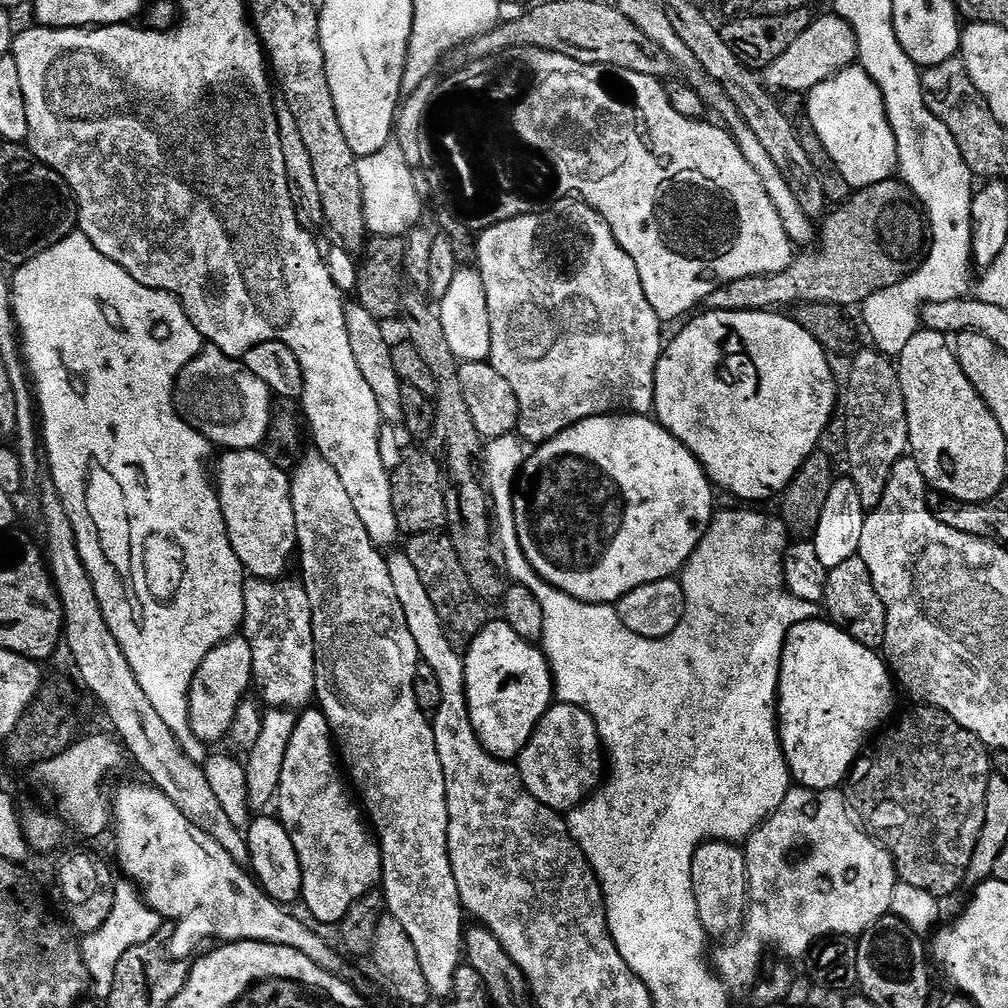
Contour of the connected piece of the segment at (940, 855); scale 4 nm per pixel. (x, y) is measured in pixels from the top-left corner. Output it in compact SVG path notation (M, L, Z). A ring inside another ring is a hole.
M916 706L913 709L913 712L906 713L900 721L897 719L891 726L885 727L882 732L884 737L877 742L876 749L869 756L861 755L853 764L846 781L846 799L851 811L858 817L859 823L867 829L872 839L883 846L892 856L893 862L896 863L897 877L920 890L926 890L927 894L945 898L945 896L954 895L960 887L965 887L968 878L970 858L974 854L974 846L978 846L978 834L982 834L982 822L986 822L986 786L988 779L994 775L992 756L990 749L977 736L970 734L970 730L958 726L958 722L954 722L954 718L950 718L950 714L927 706Z

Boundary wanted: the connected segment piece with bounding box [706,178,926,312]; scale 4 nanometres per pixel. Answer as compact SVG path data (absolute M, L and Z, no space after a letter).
M893 178L886 182L878 182L869 188L862 188L853 191L852 197L847 203L839 205L835 210L827 213L826 219L822 224L822 243L819 245L820 252L811 251L809 254L800 254L793 259L792 265L784 272L770 276L751 276L742 280L732 280L729 284L720 284L712 291L708 297L706 304L713 312L767 312L769 310L788 310L798 304L839 304L841 306L849 306L848 304L863 305L866 298L870 298L872 293L878 288L889 288L892 284L897 284L900 280L904 280L907 276L912 275L920 266L922 257L926 252L926 217L916 199L916 195L908 189L907 184L899 178Z

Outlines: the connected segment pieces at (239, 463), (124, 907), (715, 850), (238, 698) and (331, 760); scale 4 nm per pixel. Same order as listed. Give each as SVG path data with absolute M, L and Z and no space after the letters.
M247 448L246 450L225 451L220 461L214 464L214 483L220 494L220 505L226 518L226 530L230 538L230 546L234 554L238 554L238 562L244 567L249 577L257 580L278 580L285 575L288 563L293 563L297 555L296 518L292 501L292 481L289 473L278 470L274 462L264 455L263 451Z
M118 886L114 890L114 910L110 910L110 918L106 918L106 922L94 932L89 932L79 941L80 953L88 967L90 977L90 988L94 993L97 992L100 998L107 998L110 990L114 990L114 970L118 970L118 962L122 962L122 954L126 954L126 950L130 950L139 944L150 944L157 939L156 936L160 932L160 927L166 924L163 916L159 916L149 904L145 904L143 897L137 892L137 889L132 886L124 888Z
M709 840L694 854L692 881L698 918L709 937L728 938L739 932L748 912L748 871L743 847L727 844L724 840Z
M240 634L214 646L214 650L202 658L202 666L198 666L196 677L192 679L192 689L186 705L188 724L202 743L216 744L223 736L225 739L231 733L234 714L238 714L238 706L253 687L253 670L254 654L250 652L250 642Z
M319 710L301 711L282 762L278 819L286 834L290 834L294 850L298 850L302 866L302 904L308 907L317 925L339 925L350 906L373 891L382 880L379 843L366 823L361 805L343 779L327 718Z

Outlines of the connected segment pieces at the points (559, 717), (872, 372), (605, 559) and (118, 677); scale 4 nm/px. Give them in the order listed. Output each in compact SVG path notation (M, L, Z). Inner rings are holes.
M553 703L520 751L518 767L526 790L538 802L561 814L571 812L595 793L606 776L606 753L594 718L573 704Z
M864 348L857 351L851 364L846 398L842 400L847 473L858 488L865 511L869 512L882 500L890 471L909 453L909 420L906 418L899 369L889 357L875 349Z
M613 414L586 418L582 422L570 426L552 440L539 445L533 452L536 453L533 456L531 453L525 459L512 498L516 525L518 526L518 542L522 546L522 554L526 554L530 566L534 566L536 573L547 584L570 594L570 598L575 600L581 600L587 604L615 606L619 604L623 596L630 594L630 590L638 590L638 586L646 586L650 582L675 577L683 569L684 563L692 557L698 542L702 542L708 525L712 522L714 515L714 485L712 481L708 479L698 458L694 458L694 454L690 454L690 450L686 450L686 446L682 446L682 442L678 442L678 438L671 436L660 425L659 420L651 415Z
M45 479L39 485L40 508L44 514L44 528L48 534L46 556L52 581L56 583L56 592L64 607L63 643L68 644L68 652L76 663L76 672L80 680L100 699L108 716L112 719L115 735L124 745L130 760L145 772L153 788L157 788L198 830L202 830L234 858L234 862L247 865L252 855L248 849L248 837L230 818L226 810L218 802L214 790L210 790L210 778L206 778L204 768L196 765L184 753L178 737L172 733L170 725L164 721L161 709L138 686L138 678L134 678L134 670L130 670L130 662L126 662L126 654L122 654L122 646L118 646L118 638L110 634L110 626L106 626L106 618L102 614L102 606L98 602L98 594L94 594L94 582L78 554L78 542L74 534L74 526L70 526L70 514L66 514L66 506L62 506L62 498L58 494L55 482Z

